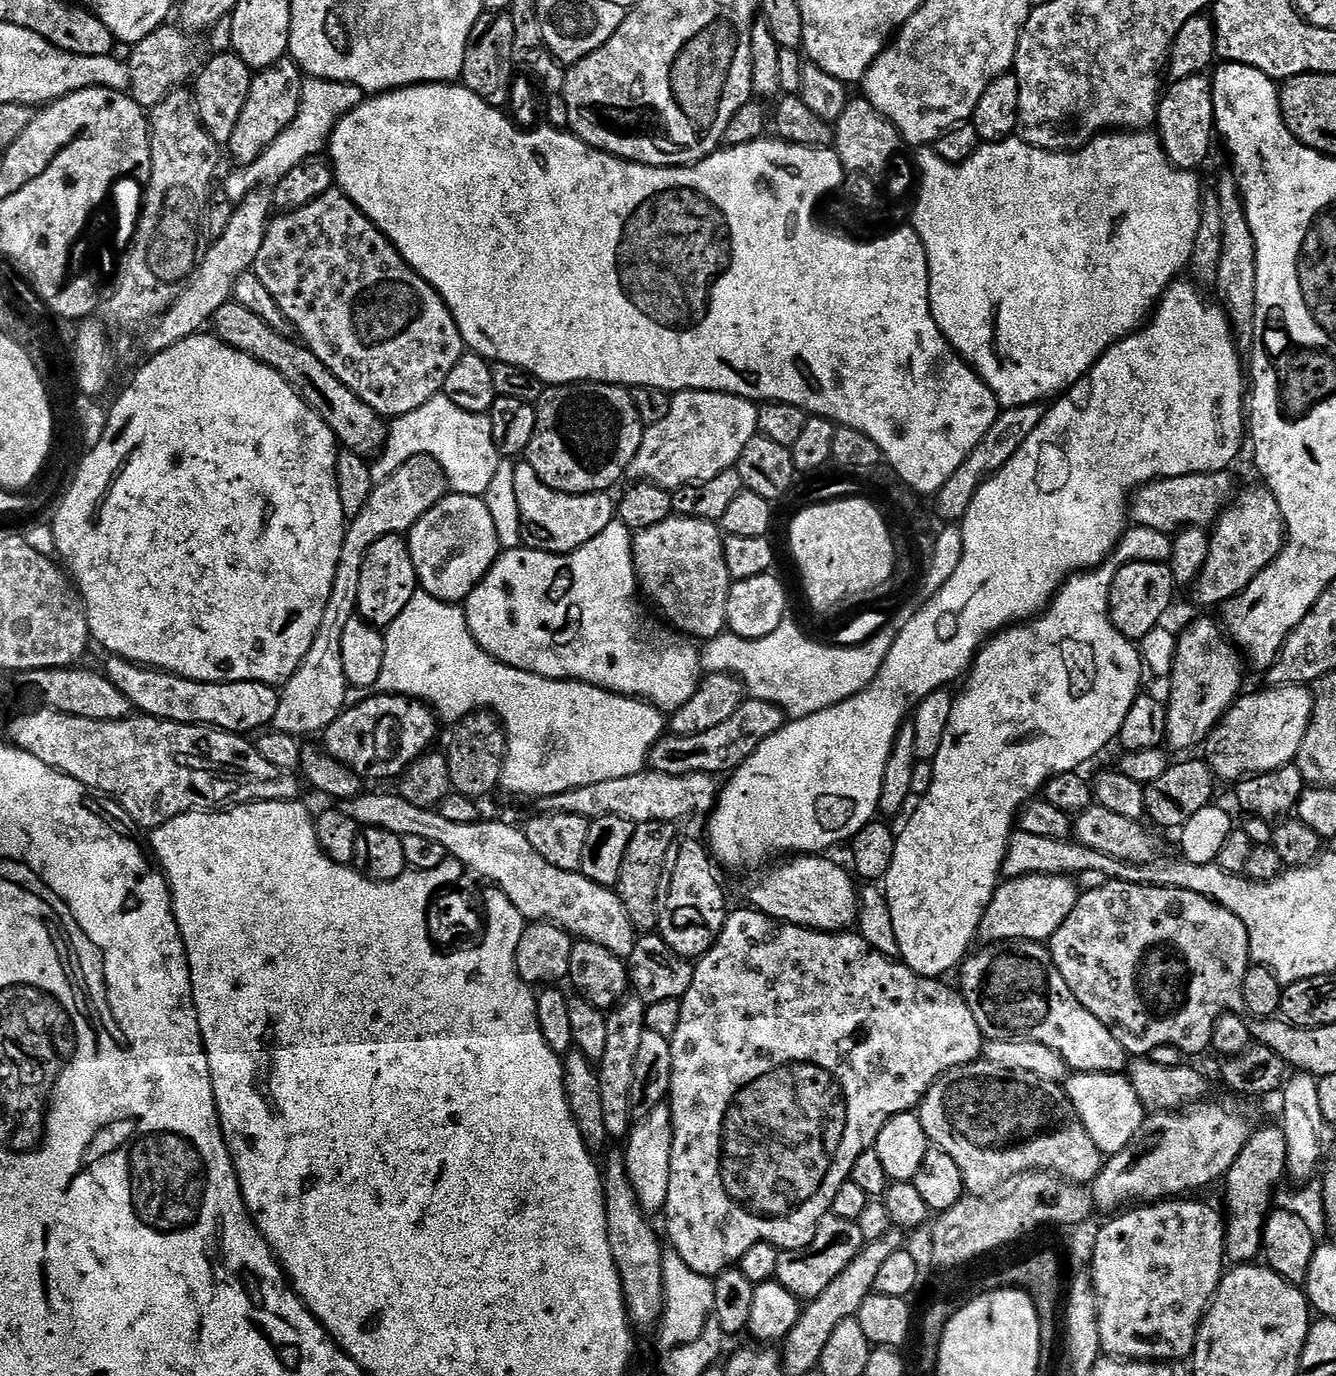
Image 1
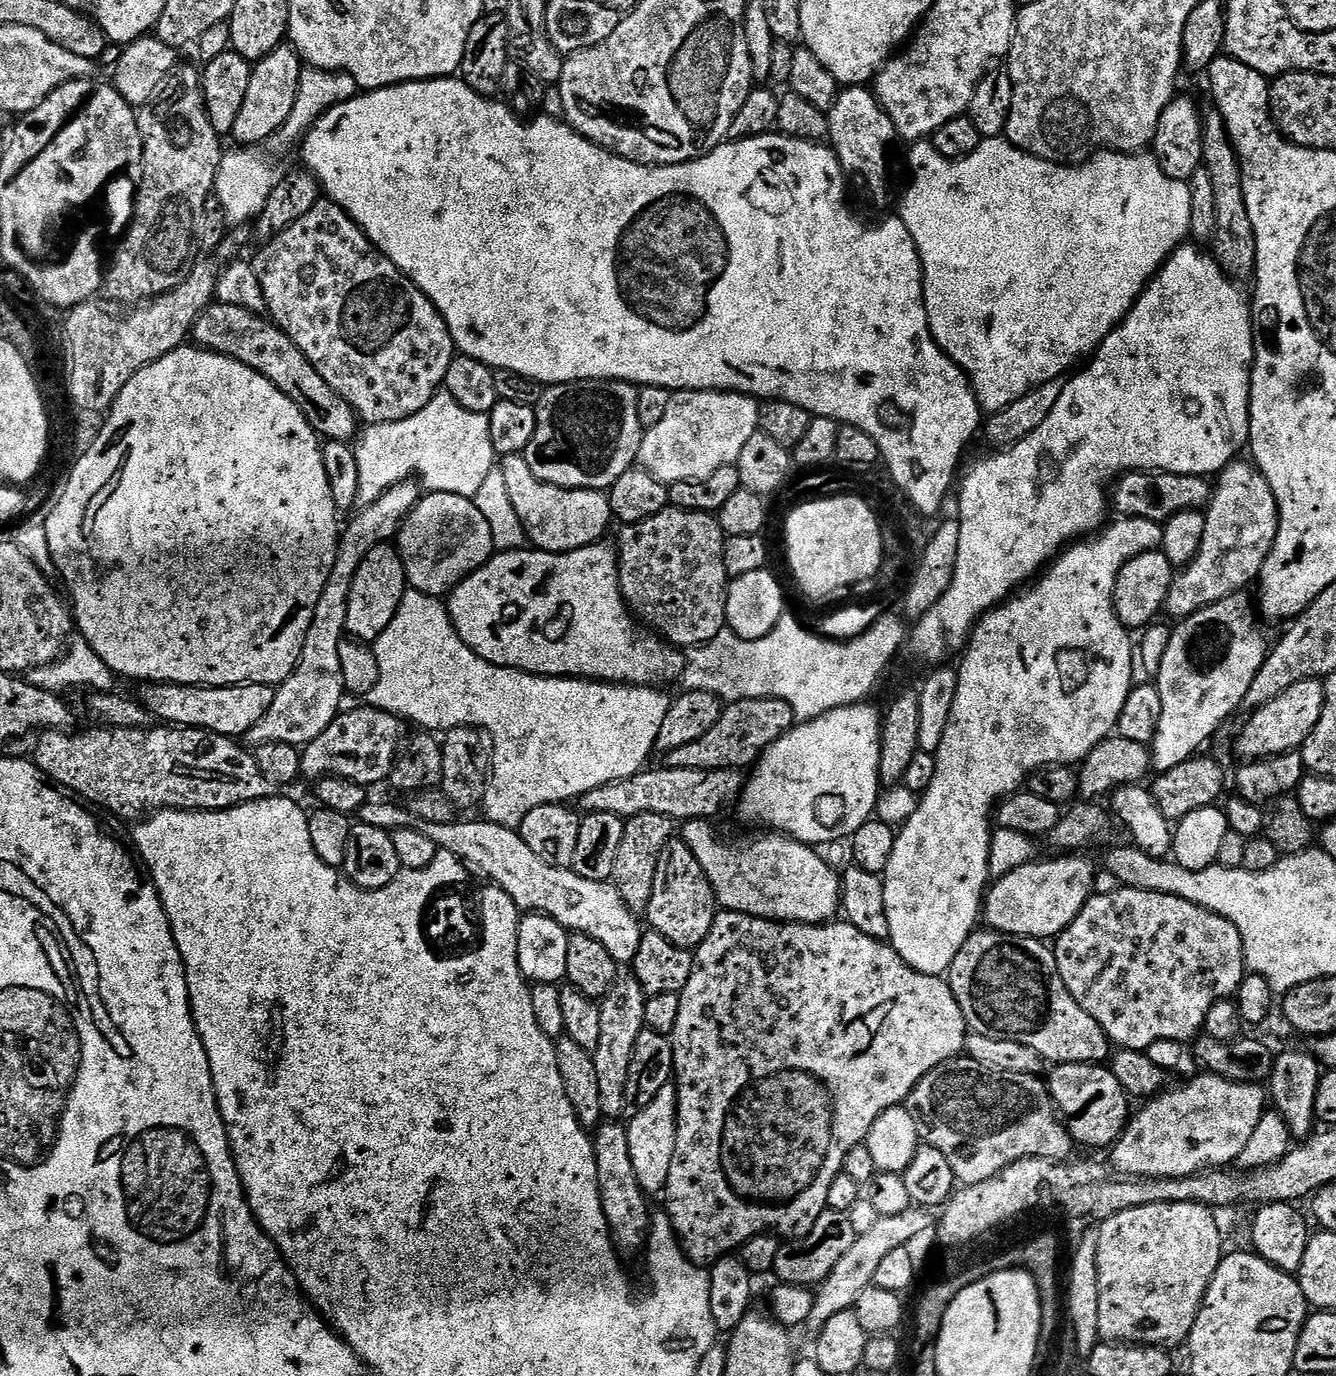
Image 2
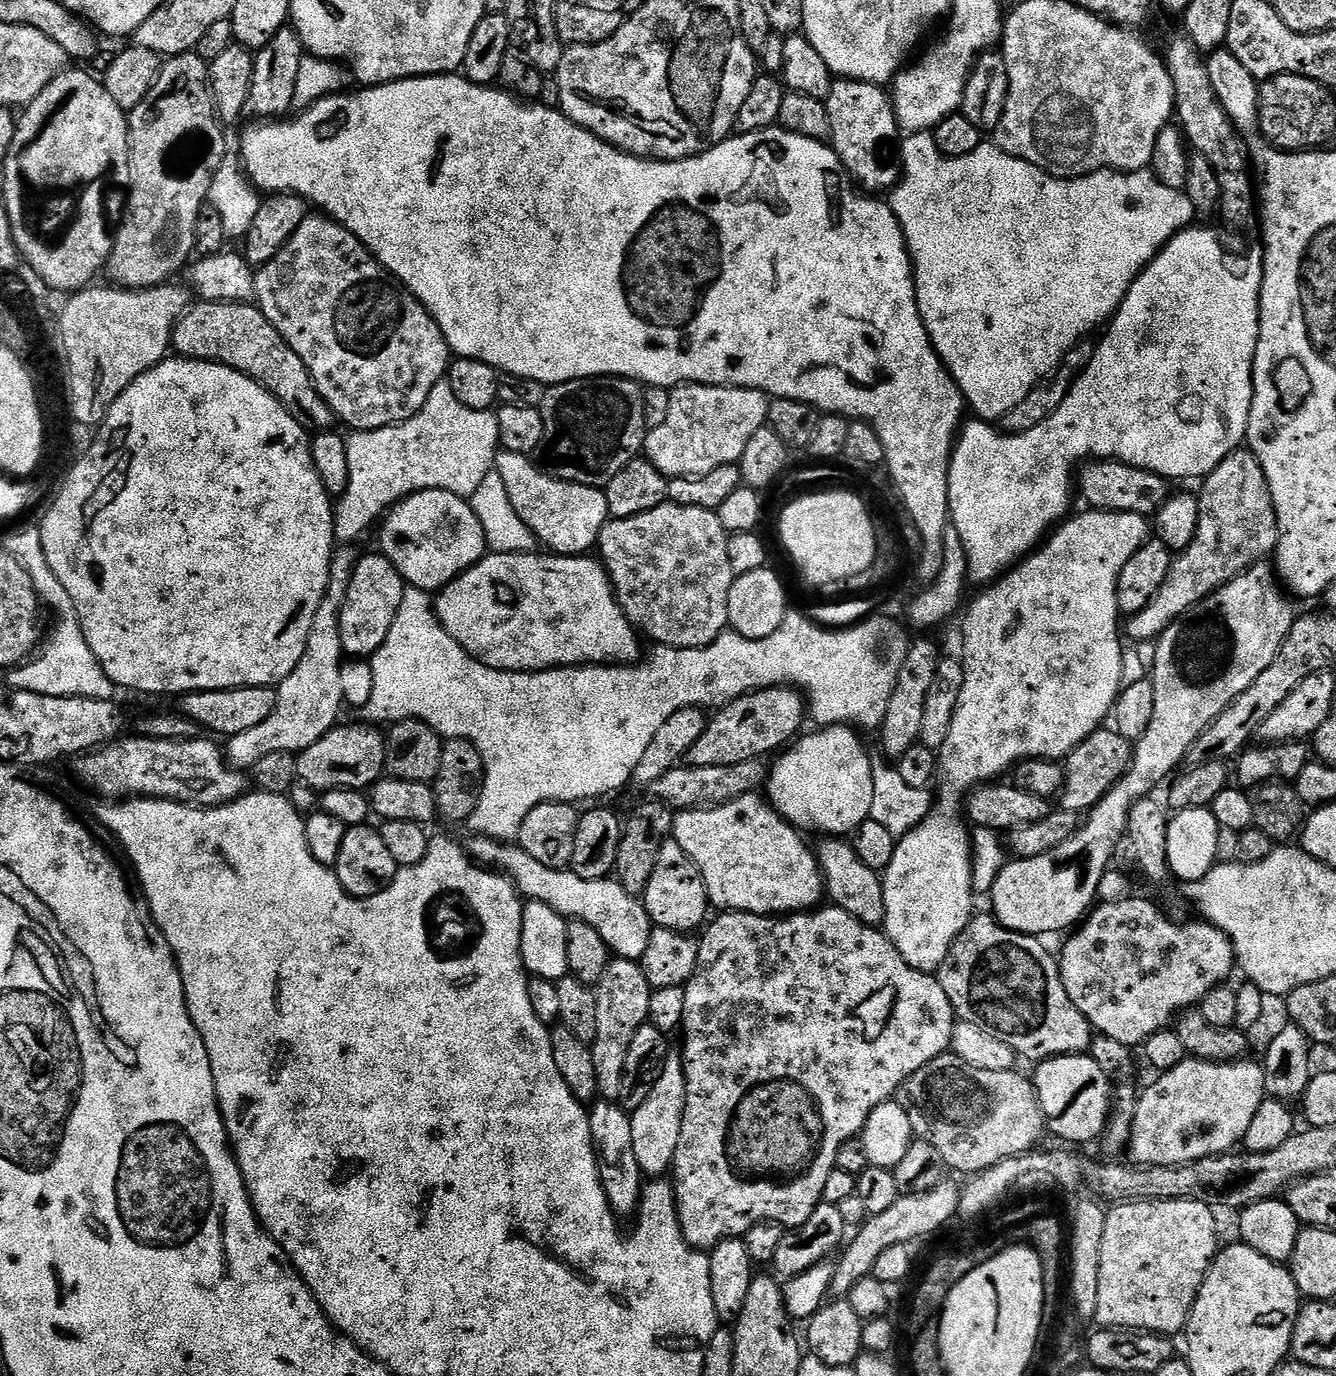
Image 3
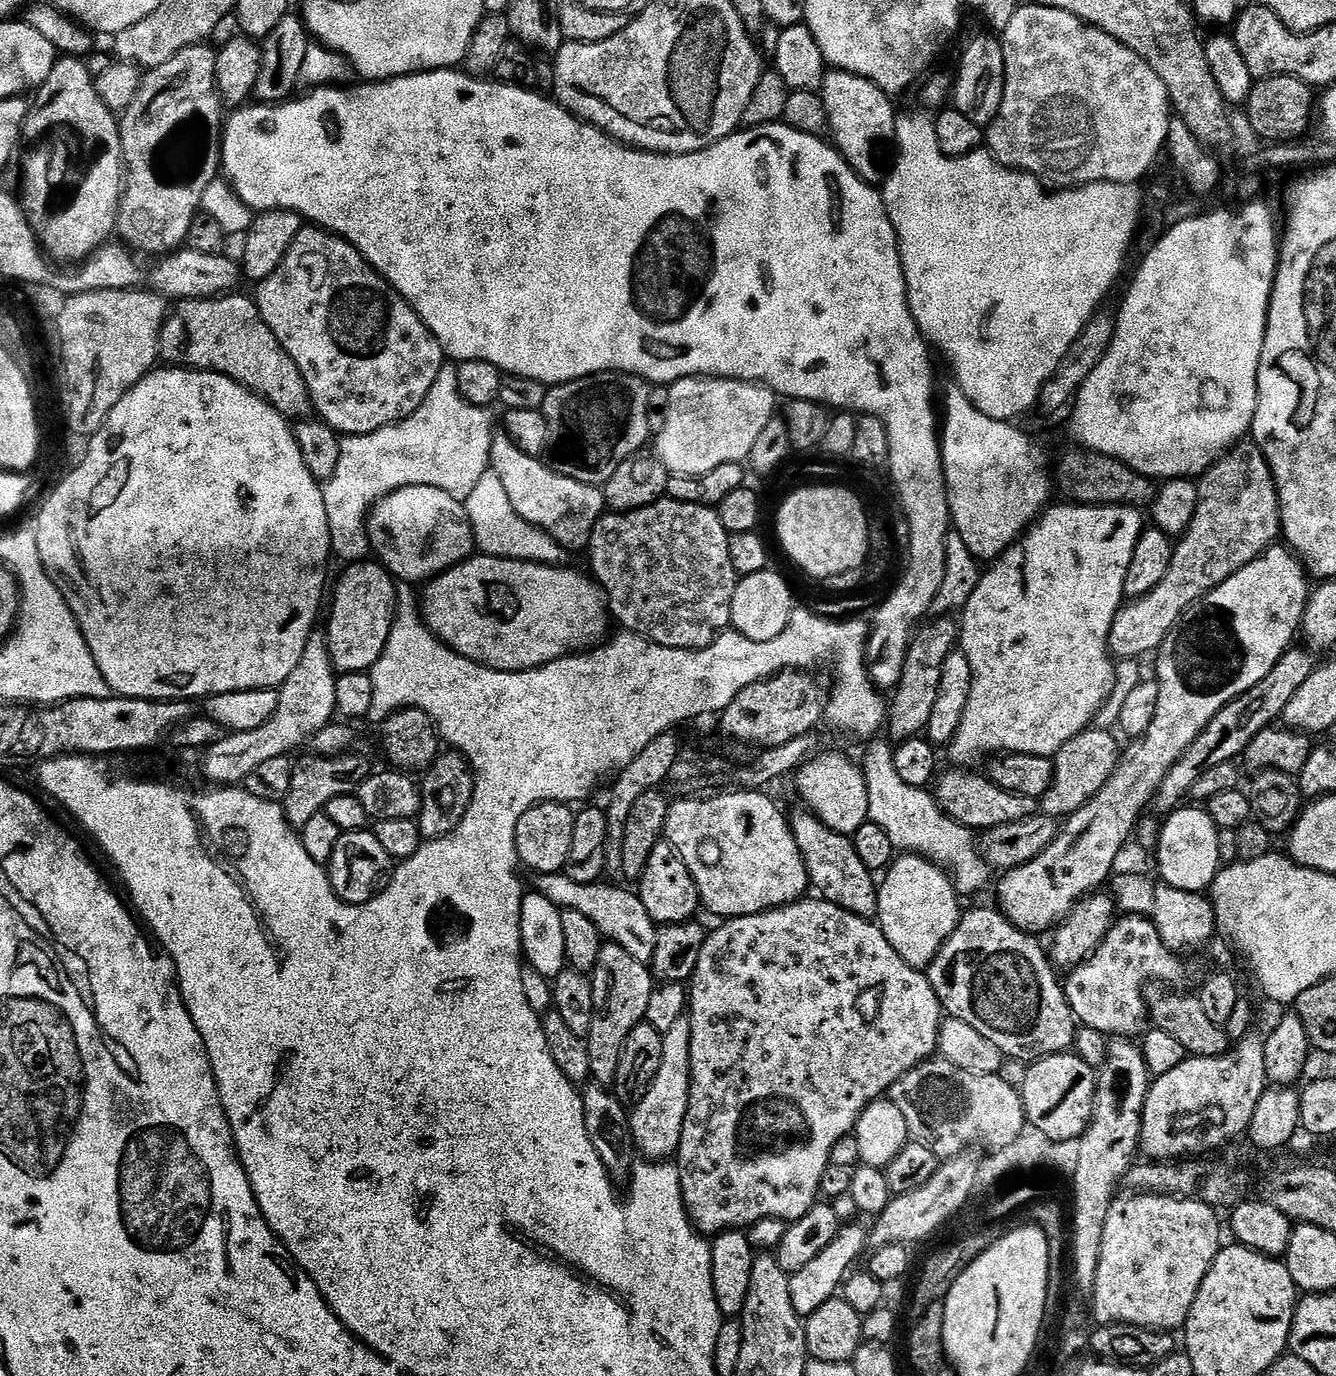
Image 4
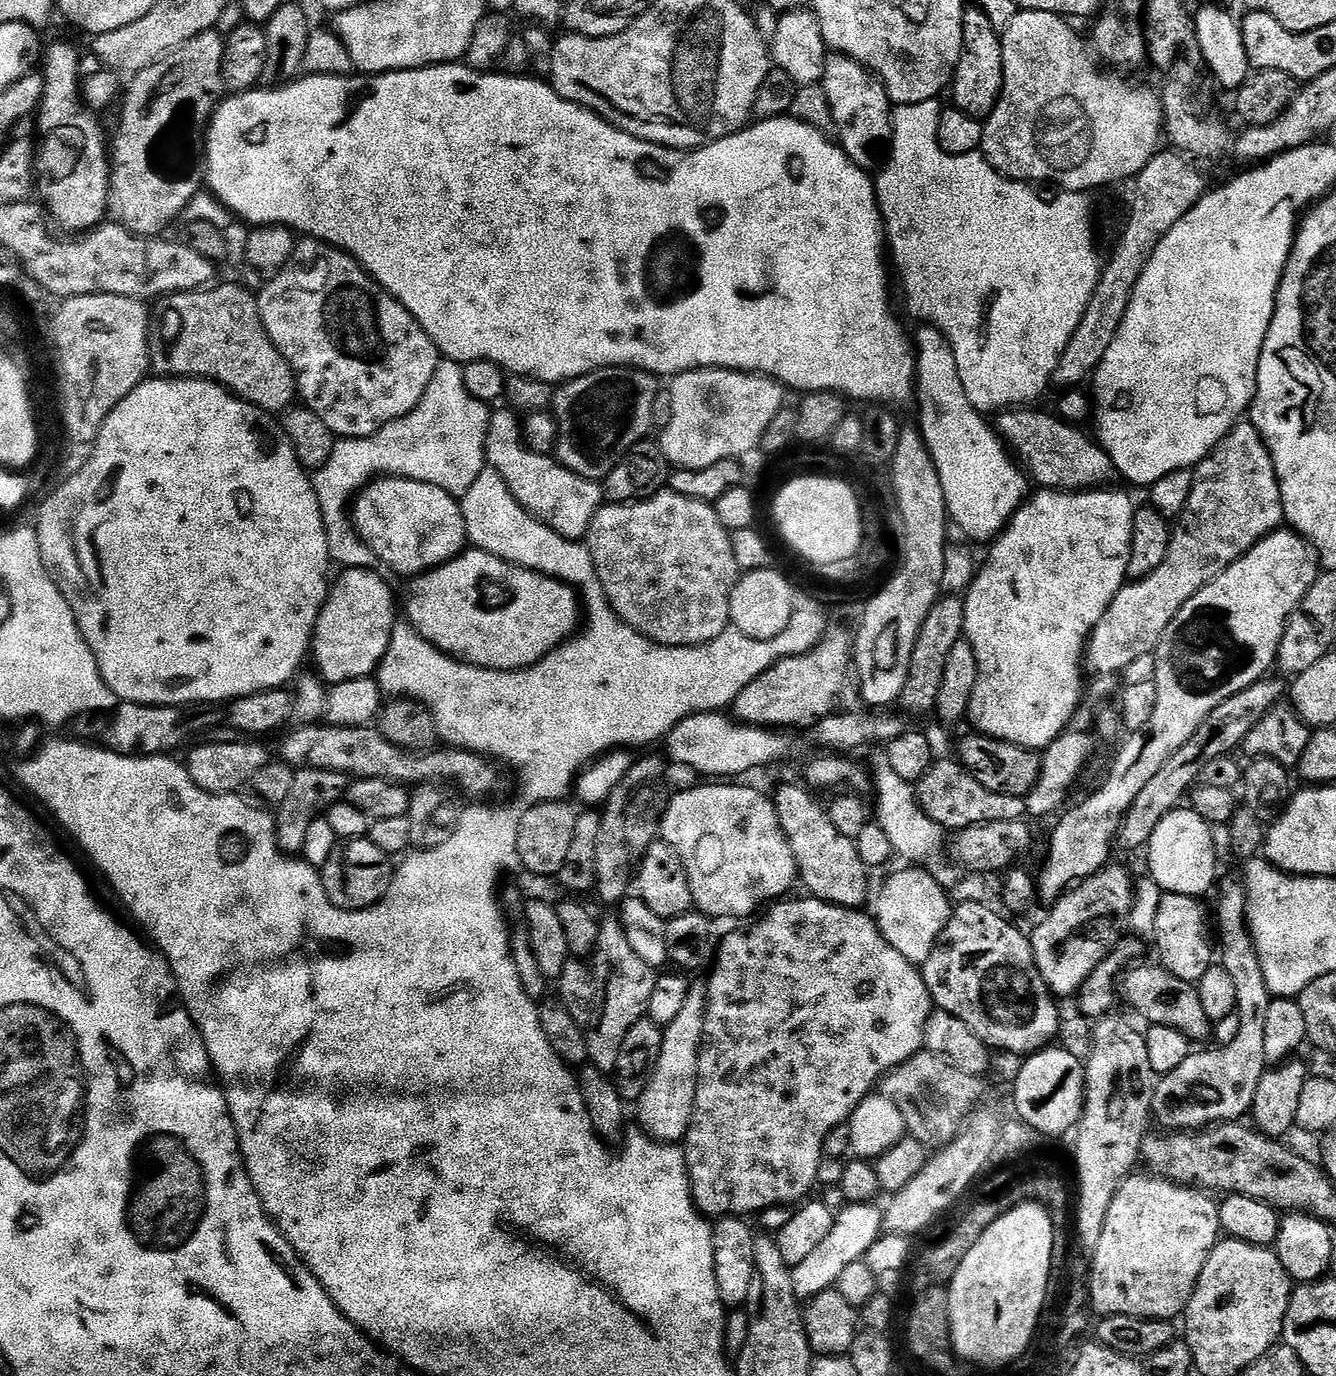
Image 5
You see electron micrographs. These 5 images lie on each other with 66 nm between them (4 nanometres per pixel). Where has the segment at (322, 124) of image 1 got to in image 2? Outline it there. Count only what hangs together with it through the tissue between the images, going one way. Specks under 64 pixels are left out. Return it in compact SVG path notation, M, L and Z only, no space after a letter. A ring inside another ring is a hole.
M311 66L301 67L300 77L298 78L298 98L294 98L294 110L290 110L290 118L286 118L284 125L273 136L263 140L261 144L236 146L233 147L233 152L225 151L221 155L220 165L216 171L214 198L222 206L229 225L248 226L255 221L266 206L270 194L274 194L274 186L278 186L278 182L282 182L282 178L286 174L283 160L295 148L297 151L298 145L308 135L308 131L316 125L318 118L322 118L322 114L326 114L326 110L330 110L347 100L352 100L360 91L358 82L354 82L354 78L348 72L331 72L330 70L322 70Z

